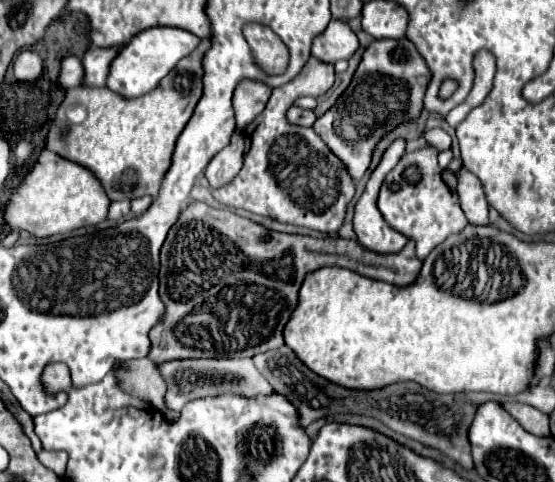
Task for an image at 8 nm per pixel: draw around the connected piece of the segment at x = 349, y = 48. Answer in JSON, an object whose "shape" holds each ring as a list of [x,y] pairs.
{"shape":[[[333,19],[325,33],[321,33],[311,47],[311,57],[323,63],[335,63],[339,59],[349,59],[359,49],[359,39],[345,21]]]}

